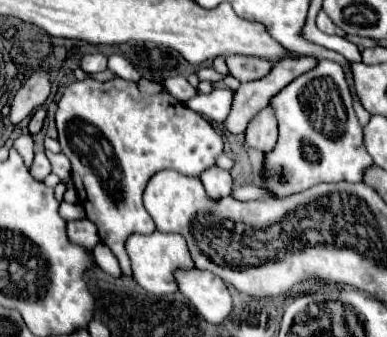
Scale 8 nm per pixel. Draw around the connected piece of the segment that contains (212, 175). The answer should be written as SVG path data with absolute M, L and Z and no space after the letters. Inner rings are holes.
M220 166L206 168L206 170L200 174L200 180L202 180L208 196L214 198L214 200L218 200L218 198L222 198L222 196L228 196L230 190L232 190L230 172L228 172L228 170L222 170Z

